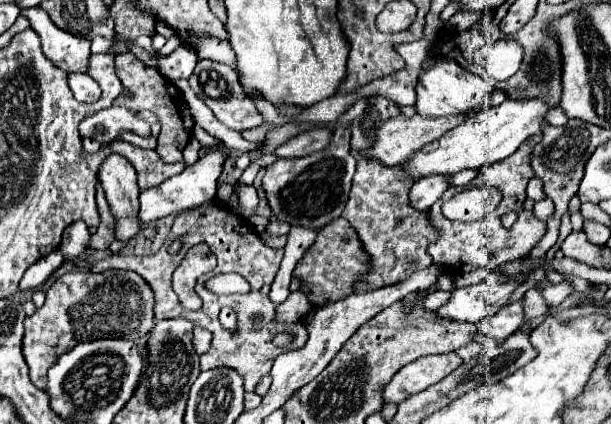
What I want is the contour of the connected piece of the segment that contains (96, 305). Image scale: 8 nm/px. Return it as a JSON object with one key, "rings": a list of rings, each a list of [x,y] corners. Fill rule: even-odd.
{"rings":[[[73,270],[57,278],[47,290],[47,300],[31,318],[25,318],[23,356],[29,364],[31,382],[45,390],[47,370],[53,362],[71,350],[71,346],[99,338],[145,338],[155,326],[153,290],[141,276],[127,270],[109,270],[91,274]]]}

